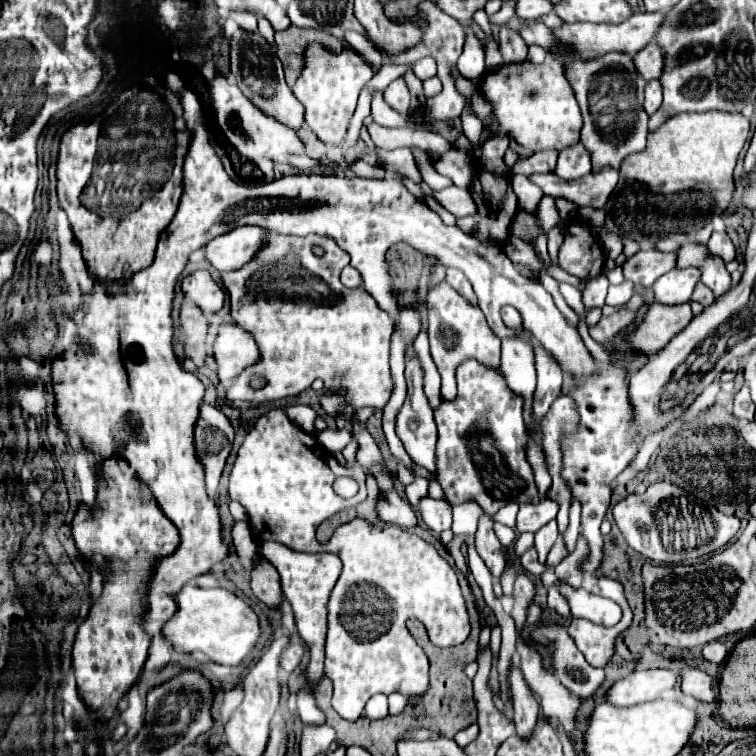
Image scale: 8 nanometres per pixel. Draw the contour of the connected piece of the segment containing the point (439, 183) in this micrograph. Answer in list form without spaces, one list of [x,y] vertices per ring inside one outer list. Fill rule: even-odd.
[[[411,147],[411,151],[413,151],[413,155],[415,155],[415,161],[417,161],[417,167],[419,167],[419,171],[421,171],[421,177],[423,177],[423,181],[429,185],[429,189],[439,190],[443,189],[443,187],[453,185],[453,181],[451,181],[449,177],[439,175],[439,173],[435,171],[435,167],[433,167],[433,163],[429,161],[427,153],[423,153],[419,147]]]

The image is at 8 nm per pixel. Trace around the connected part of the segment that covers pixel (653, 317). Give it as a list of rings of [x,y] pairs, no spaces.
[[[689,302],[683,305],[653,303],[635,333],[631,333],[629,343],[635,351],[649,357],[665,347],[679,331],[683,331],[693,317]]]

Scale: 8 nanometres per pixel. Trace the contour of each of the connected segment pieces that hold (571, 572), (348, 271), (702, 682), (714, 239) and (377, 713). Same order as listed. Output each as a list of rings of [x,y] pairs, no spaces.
[[[571,553],[571,555],[567,555],[567,557],[563,559],[563,563],[559,563],[553,571],[557,573],[557,577],[559,577],[561,581],[567,581],[569,585],[577,587],[577,585],[581,585],[581,581],[583,581],[583,573],[579,571],[577,565],[579,565],[579,559],[575,559],[573,553]]]
[[[351,265],[343,269],[343,273],[341,273],[341,283],[343,283],[345,287],[361,287],[361,285],[363,285],[359,271],[357,271],[355,267],[351,267]]]
[[[685,665],[681,677],[683,677],[681,689],[685,695],[691,695],[691,697],[695,697],[699,701],[707,701],[707,703],[719,701],[719,693],[715,689],[715,679],[711,675]]]
[[[713,231],[709,239],[709,251],[717,257],[721,257],[725,263],[735,259],[735,245],[731,243],[729,235],[725,231]]]
[[[373,695],[365,707],[365,715],[371,719],[387,717],[387,695]]]

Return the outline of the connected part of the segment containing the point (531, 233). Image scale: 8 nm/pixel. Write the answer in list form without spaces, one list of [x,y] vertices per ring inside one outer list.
[[[521,209],[519,215],[515,215],[515,223],[511,227],[511,235],[513,237],[521,237],[521,239],[527,239],[527,237],[537,239],[537,233],[539,233],[539,227],[535,225],[535,219]]]

